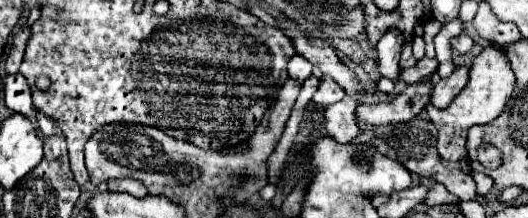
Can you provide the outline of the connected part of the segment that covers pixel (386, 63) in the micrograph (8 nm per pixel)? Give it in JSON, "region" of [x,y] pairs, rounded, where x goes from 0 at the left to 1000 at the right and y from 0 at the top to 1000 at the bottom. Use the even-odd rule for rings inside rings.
{"region":[[[735,138],[723,183],[716,193],[716,330],[727,349],[727,358],[739,358],[742,376],[754,367],[758,349],[758,303],[754,303],[754,275],[758,275],[758,239],[761,239],[761,156],[754,138]]]}

